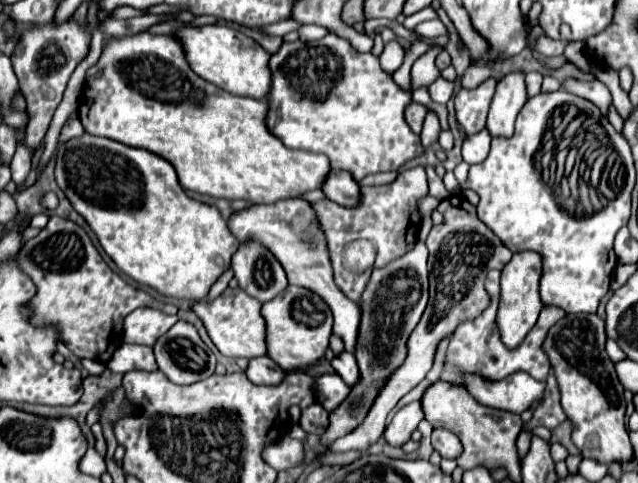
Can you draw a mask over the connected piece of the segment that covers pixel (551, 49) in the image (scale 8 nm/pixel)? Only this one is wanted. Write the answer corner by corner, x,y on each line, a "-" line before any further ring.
539,37
535,45
531,45
531,43
527,43
527,45
529,45
533,51
539,51
539,53
543,53
543,55
553,57
553,55
561,55
567,43
565,43
565,41
553,41
553,39
549,39
549,37

